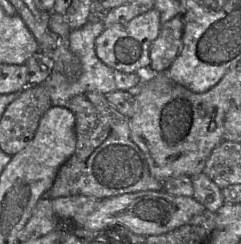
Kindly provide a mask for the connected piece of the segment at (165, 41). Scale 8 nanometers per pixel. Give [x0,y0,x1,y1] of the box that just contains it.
[150,17,184,73]

